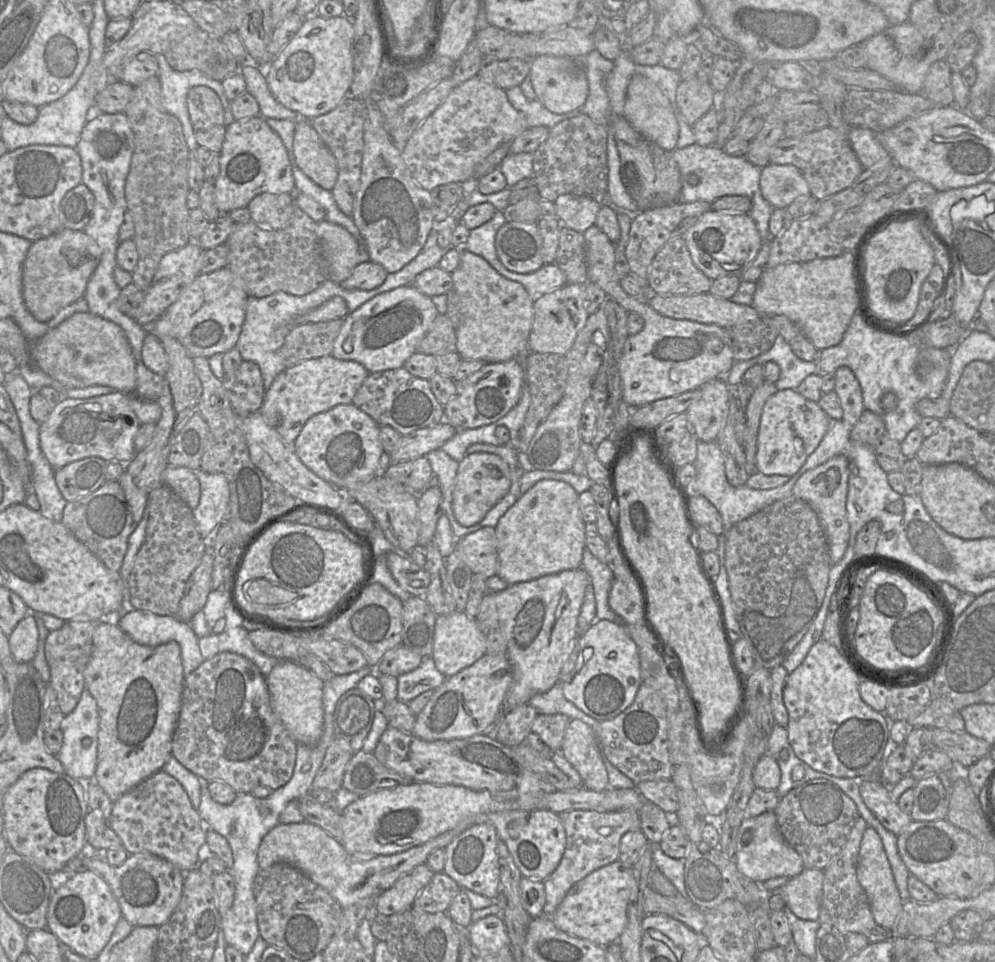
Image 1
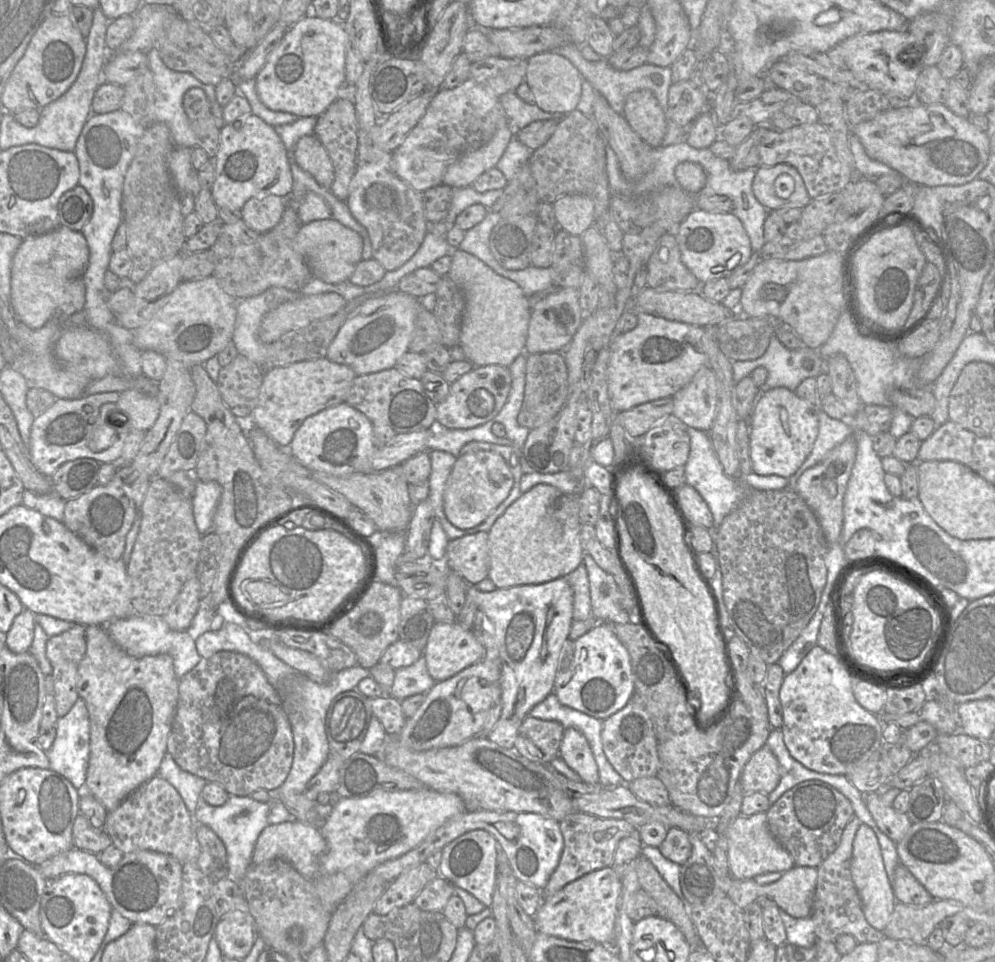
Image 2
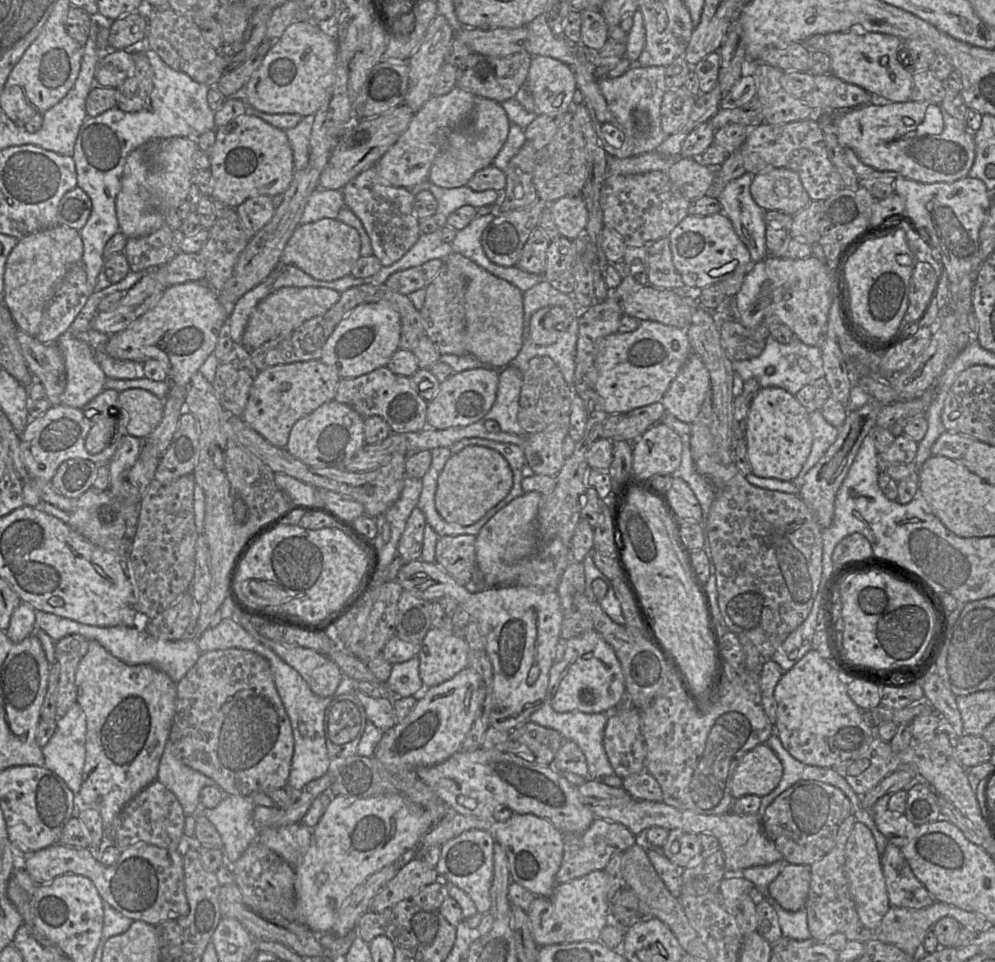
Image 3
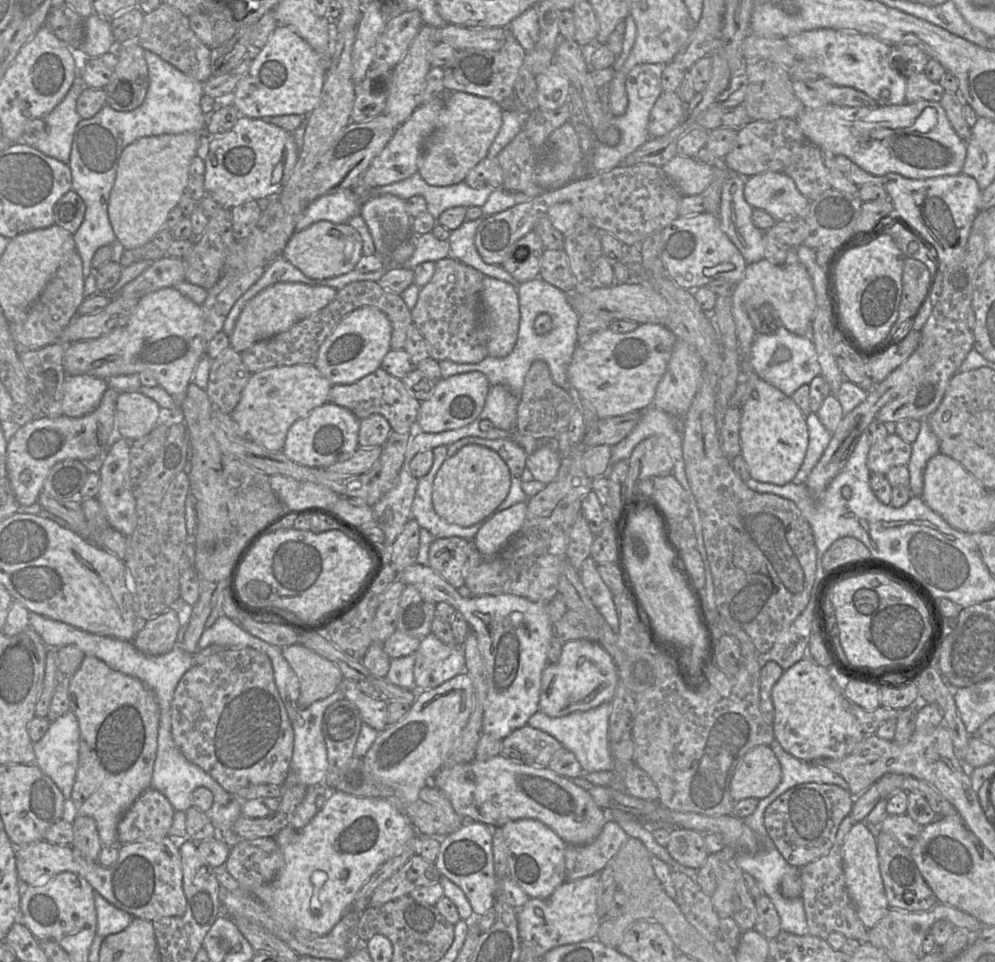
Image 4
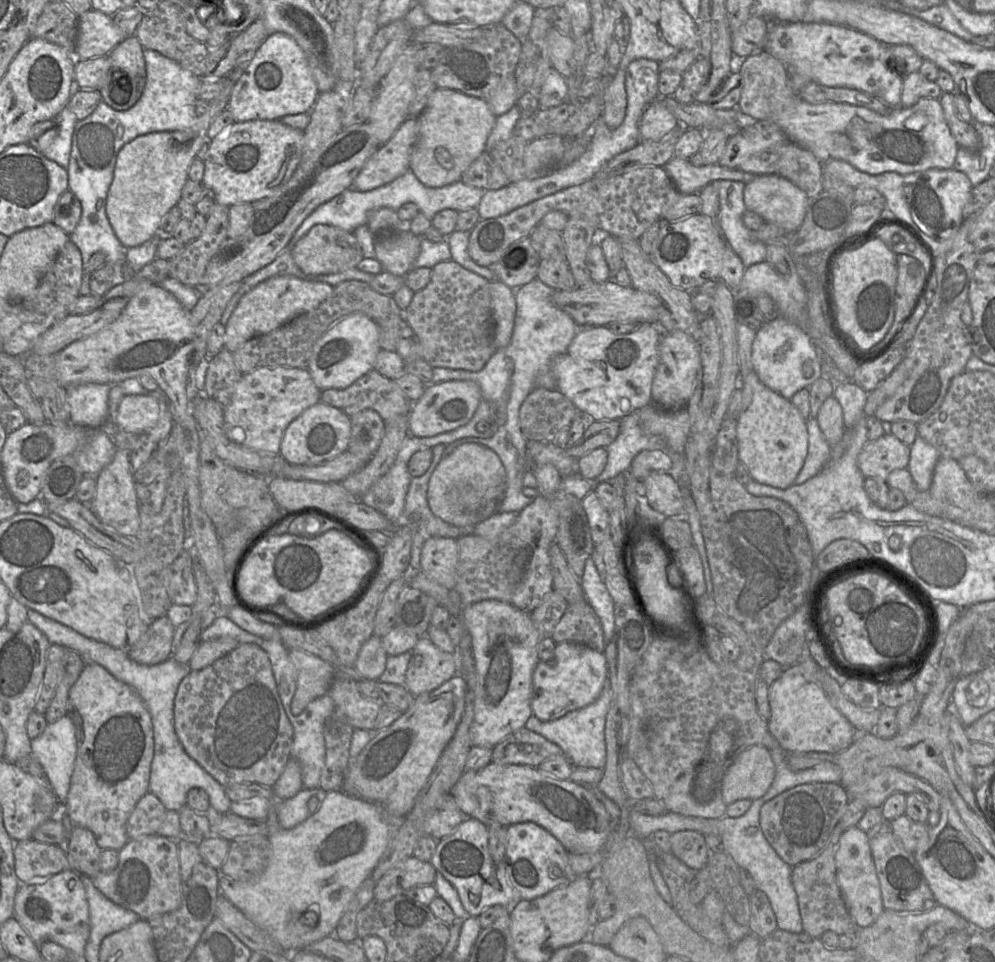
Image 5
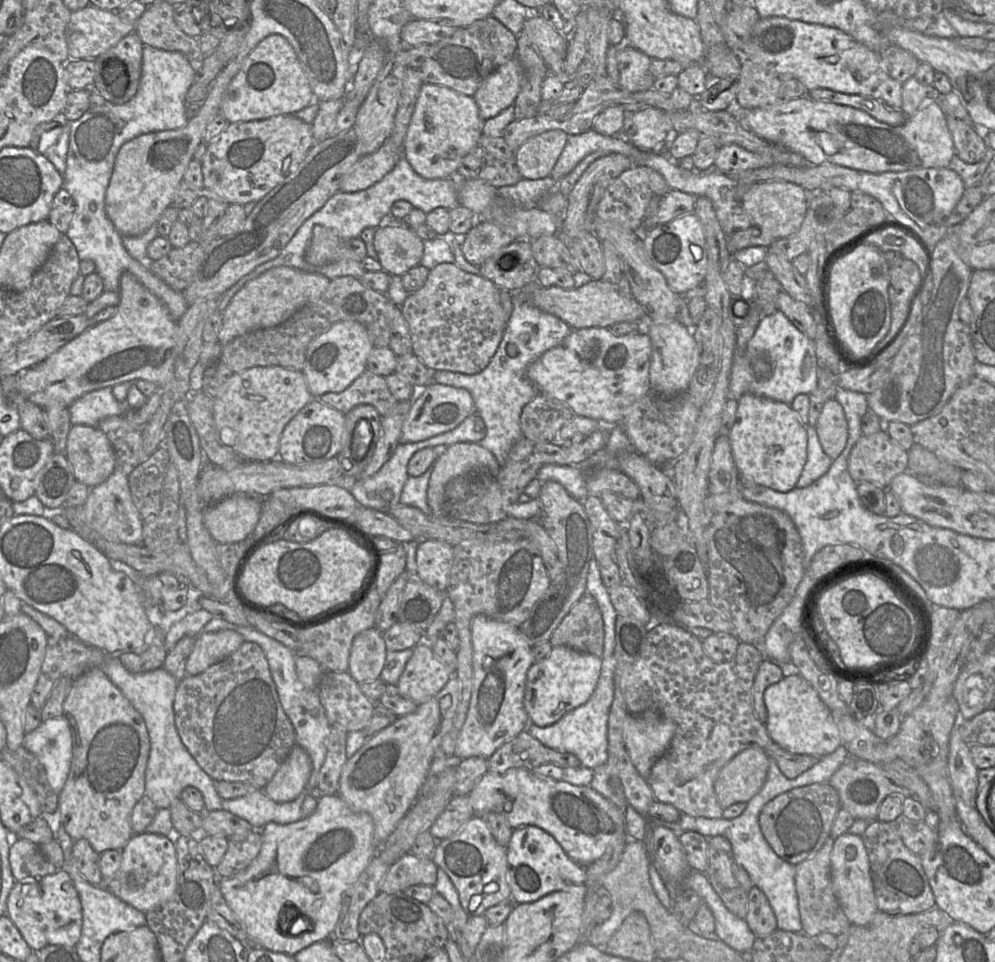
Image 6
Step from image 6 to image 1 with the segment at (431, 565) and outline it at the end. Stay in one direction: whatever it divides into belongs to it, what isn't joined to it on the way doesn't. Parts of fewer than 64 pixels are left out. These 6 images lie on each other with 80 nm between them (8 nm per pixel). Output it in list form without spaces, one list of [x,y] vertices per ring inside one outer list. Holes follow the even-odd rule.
[[[483,527],[456,539],[455,549],[473,574],[497,575],[498,553],[495,528]]]

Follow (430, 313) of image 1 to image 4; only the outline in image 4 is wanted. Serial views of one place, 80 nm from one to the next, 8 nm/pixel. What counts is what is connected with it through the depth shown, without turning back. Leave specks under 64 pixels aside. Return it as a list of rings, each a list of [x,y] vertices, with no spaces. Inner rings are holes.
[[[373,306],[355,309],[336,325],[331,334],[321,344],[314,365],[332,385],[352,384],[381,366],[383,358],[391,350],[391,334],[391,322],[381,310]]]

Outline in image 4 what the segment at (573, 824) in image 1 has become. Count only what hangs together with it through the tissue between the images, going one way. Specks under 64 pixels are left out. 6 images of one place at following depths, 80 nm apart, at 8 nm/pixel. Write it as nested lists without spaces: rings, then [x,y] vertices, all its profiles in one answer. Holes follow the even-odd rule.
[[[608,819],[598,837],[584,845],[565,847],[565,880],[573,881],[600,873],[629,836],[621,826]]]

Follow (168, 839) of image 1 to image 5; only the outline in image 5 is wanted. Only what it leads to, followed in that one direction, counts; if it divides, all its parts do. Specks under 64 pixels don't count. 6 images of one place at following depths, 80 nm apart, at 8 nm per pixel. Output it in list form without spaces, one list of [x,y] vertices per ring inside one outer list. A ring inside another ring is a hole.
[[[147,792],[137,802],[127,819],[126,832],[129,839],[157,834],[166,812],[161,801],[152,792]]]

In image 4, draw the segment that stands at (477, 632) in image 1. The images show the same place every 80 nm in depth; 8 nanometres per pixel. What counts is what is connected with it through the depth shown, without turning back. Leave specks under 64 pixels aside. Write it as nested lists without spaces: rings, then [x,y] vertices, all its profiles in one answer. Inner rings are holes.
[[[432,632],[420,641],[415,652],[415,688],[433,689],[465,671],[463,646],[441,642]]]

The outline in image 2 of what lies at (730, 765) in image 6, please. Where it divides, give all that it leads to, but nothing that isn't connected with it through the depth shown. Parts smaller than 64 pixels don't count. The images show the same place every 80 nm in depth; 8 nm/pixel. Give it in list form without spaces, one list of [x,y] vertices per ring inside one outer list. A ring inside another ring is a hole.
[[[764,745],[743,767],[740,785],[745,794],[752,792],[770,794],[777,787],[780,779],[780,765],[777,757]]]

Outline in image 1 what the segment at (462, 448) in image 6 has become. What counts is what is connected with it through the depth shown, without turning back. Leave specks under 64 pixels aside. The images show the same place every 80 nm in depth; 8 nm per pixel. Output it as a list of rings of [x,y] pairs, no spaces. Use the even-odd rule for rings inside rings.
[[[486,452],[465,455],[459,462],[452,495],[453,513],[464,527],[481,522],[487,513],[508,493],[511,485],[507,463],[499,456]]]

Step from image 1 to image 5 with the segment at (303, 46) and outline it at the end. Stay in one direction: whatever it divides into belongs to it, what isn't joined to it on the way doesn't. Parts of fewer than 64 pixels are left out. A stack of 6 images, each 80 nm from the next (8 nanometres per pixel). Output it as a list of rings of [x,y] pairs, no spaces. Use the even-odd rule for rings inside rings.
[[[275,32],[258,47],[255,56],[232,89],[227,105],[235,122],[275,120],[310,112],[319,90],[304,51],[284,32]]]

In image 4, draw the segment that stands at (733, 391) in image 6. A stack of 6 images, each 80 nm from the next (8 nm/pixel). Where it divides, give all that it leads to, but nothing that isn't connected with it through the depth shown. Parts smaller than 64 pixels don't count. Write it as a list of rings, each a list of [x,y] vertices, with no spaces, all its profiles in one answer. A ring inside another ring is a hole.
[[[784,326],[779,327],[772,335],[756,333],[748,362],[763,381],[788,397],[791,397],[802,385],[808,385],[813,378],[821,374],[821,367],[811,336],[793,334]]]

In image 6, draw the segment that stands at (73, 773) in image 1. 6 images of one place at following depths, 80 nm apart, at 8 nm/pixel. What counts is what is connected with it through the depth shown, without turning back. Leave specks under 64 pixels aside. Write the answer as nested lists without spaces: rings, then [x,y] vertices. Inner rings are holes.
[[[54,717],[24,735],[22,746],[43,765],[48,782],[59,794],[72,761],[72,731],[66,717]]]

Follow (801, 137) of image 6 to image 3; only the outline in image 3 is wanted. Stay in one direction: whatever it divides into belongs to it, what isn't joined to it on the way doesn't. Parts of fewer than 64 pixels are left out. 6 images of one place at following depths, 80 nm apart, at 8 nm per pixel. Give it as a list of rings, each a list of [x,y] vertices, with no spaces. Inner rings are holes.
[[[874,98],[870,104],[840,112],[838,143],[844,149],[853,150],[864,164],[878,171],[895,171],[920,183],[955,182],[968,176],[975,159],[971,131],[949,115],[941,103],[911,99],[906,102],[882,102]]]

